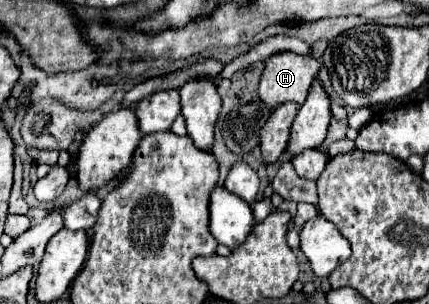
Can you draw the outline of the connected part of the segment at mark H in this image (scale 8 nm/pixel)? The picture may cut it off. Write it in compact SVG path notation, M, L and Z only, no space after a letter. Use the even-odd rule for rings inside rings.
M292 51L274 53L266 59L260 79L260 99L272 109L286 101L302 105L318 73L320 63L314 57L296 55Z

